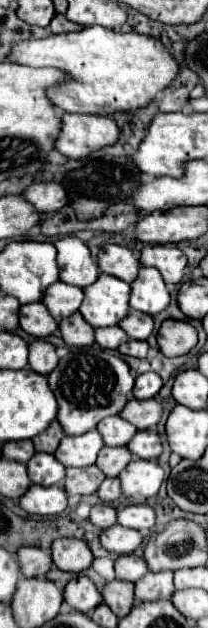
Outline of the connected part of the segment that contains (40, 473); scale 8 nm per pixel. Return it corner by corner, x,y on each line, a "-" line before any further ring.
37,452
27,462
27,472
31,482
39,486
63,486
65,482
65,466
53,454

